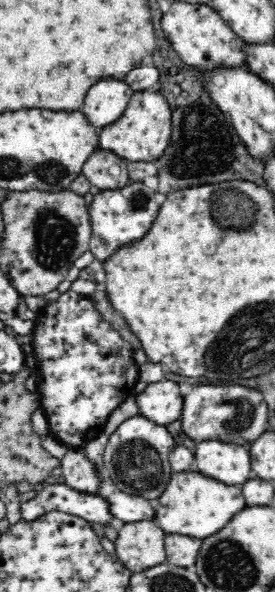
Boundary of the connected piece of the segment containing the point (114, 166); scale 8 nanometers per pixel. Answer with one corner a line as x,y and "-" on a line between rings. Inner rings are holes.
97,149
89,157
82,174
101,191
120,189
131,182
127,160
103,149

